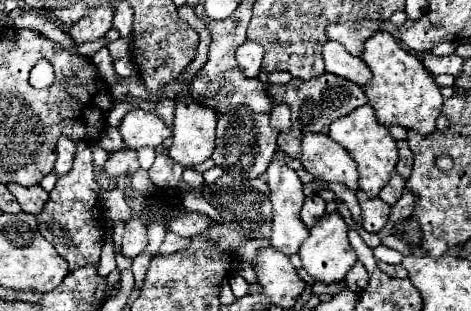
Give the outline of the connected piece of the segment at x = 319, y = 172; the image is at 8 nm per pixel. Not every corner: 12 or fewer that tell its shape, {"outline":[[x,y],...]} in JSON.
{"outline":[[305,134],[301,164],[357,190],[357,164],[327,134]]}

